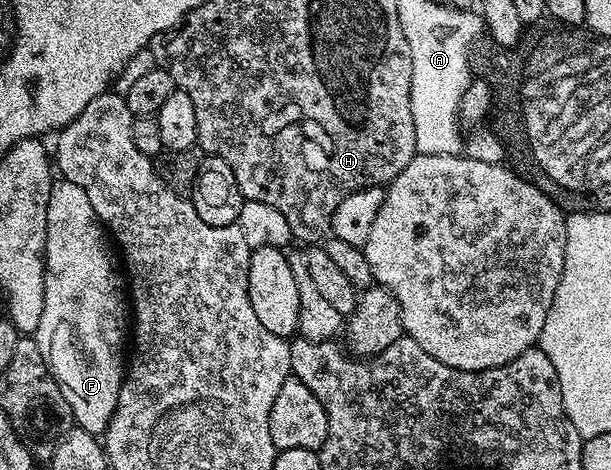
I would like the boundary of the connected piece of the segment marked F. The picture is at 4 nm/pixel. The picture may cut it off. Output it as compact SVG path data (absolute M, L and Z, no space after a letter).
M65 179L55 180L48 199L44 315L40 315L36 340L46 366L58 380L64 399L72 411L74 425L95 435L105 434L112 419L112 411L116 411L124 376L124 350L128 345L127 338L126 341L122 338L122 332L128 329L128 293L124 288L123 270L116 257L114 262L110 245L112 249L111 238L98 220L96 211L92 211L88 195L84 195L76 183Z

